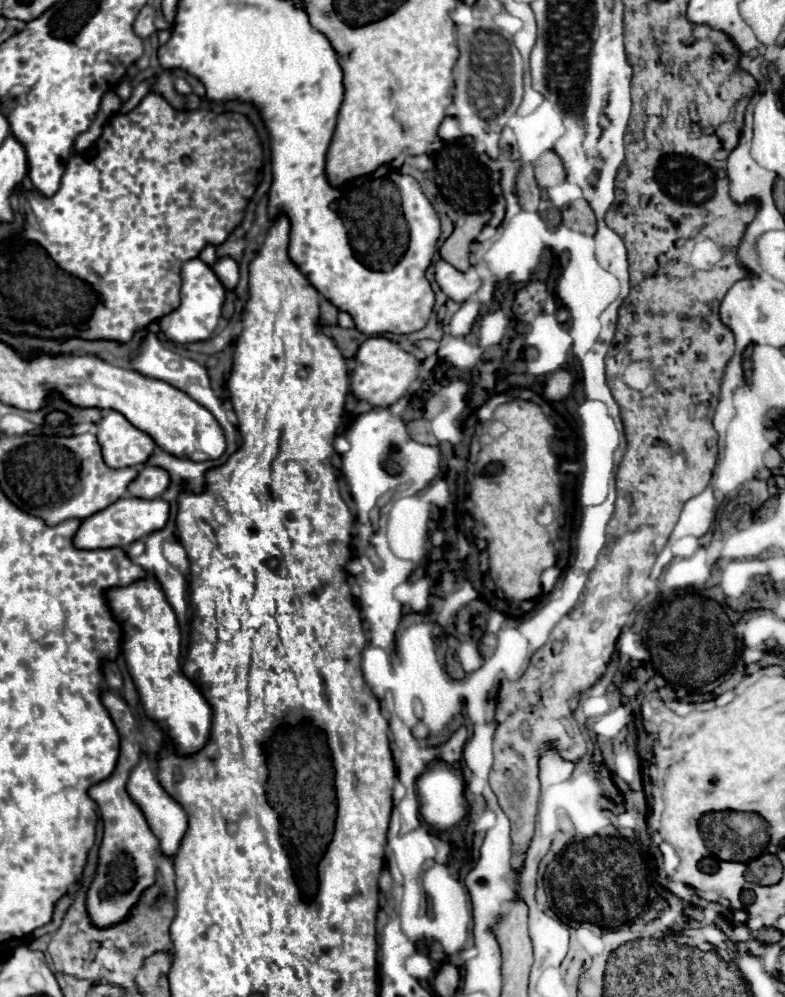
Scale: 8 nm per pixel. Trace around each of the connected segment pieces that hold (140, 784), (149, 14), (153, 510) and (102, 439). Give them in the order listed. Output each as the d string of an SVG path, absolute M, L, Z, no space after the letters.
M142 754L138 766L132 770L132 774L130 774L130 778L128 778L128 784L126 784L126 790L128 790L130 798L134 800L134 804L142 810L142 814L144 814L144 818L146 818L150 830L158 836L162 852L164 852L166 856L176 854L176 850L178 850L178 846L180 846L180 840L182 840L182 836L186 834L186 828L188 828L186 812L184 812L182 806L180 806L174 798L170 798L170 796L166 794L166 790L160 786L158 776L154 774L154 768L152 768L152 764L150 764L148 754Z
M148 4L138 12L138 16L136 16L136 20L134 20L134 32L136 32L142 40L156 32L156 28L154 28L154 18L156 18L156 10L154 10L152 6L148 6Z
M124 496L122 500L116 500L114 504L110 504L110 508L104 508L102 512L96 512L94 516L82 520L82 526L74 536L74 546L86 548L86 550L114 548L114 546L126 548L128 544L140 540L142 536L162 530L168 522L168 514L170 514L170 504L162 498L144 500L136 496Z
M108 410L106 416L98 422L98 442L110 468L146 464L156 450L152 436L132 426L126 416L116 410Z

